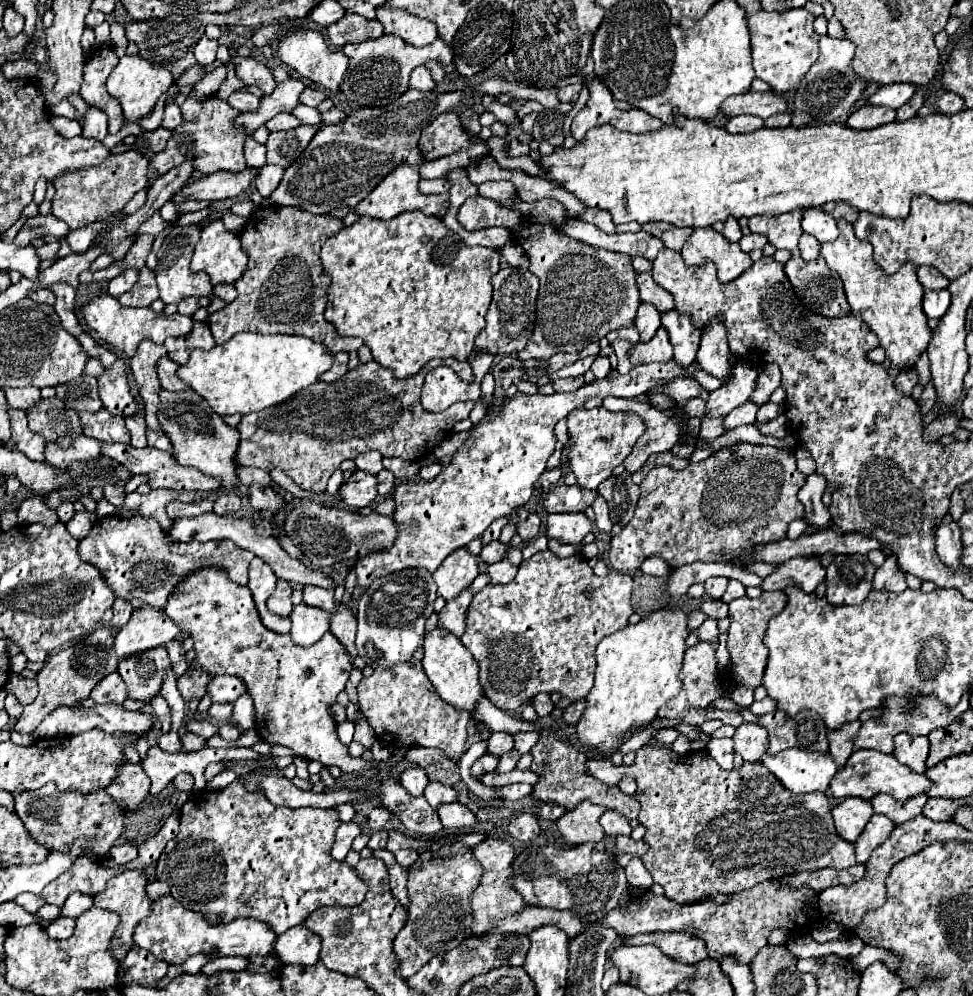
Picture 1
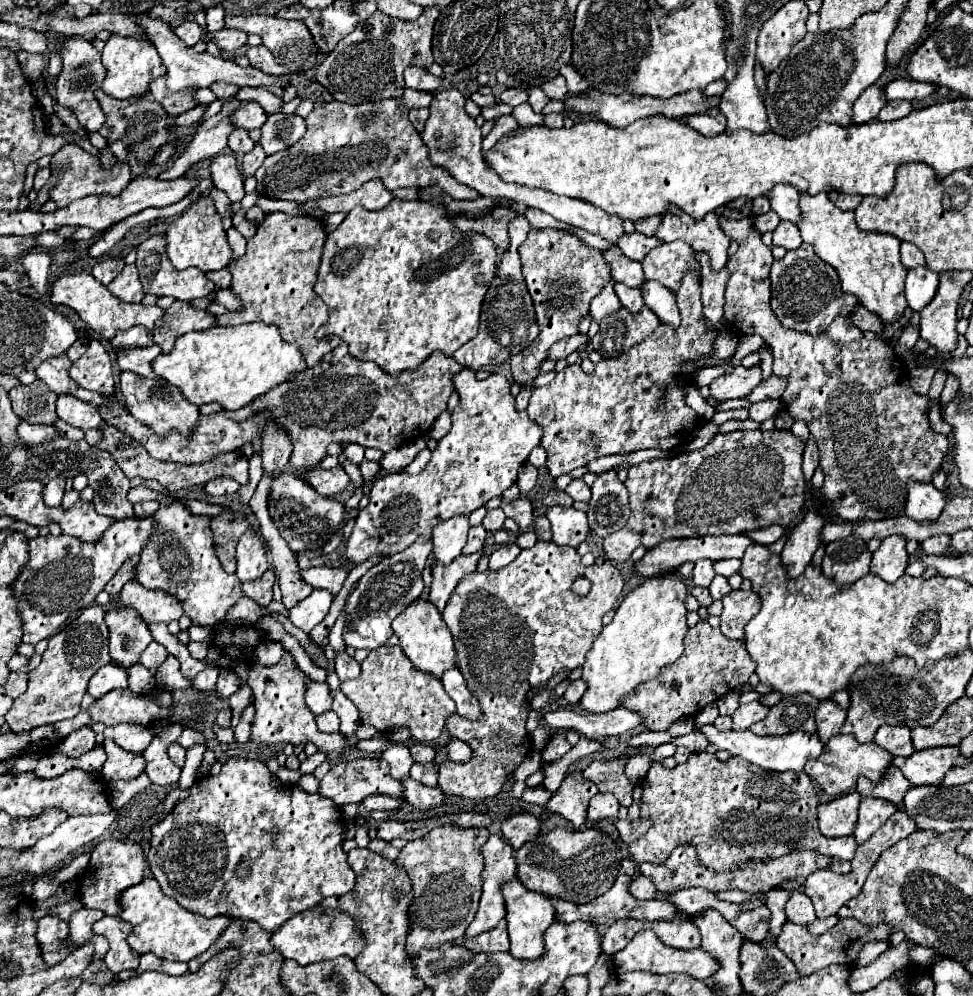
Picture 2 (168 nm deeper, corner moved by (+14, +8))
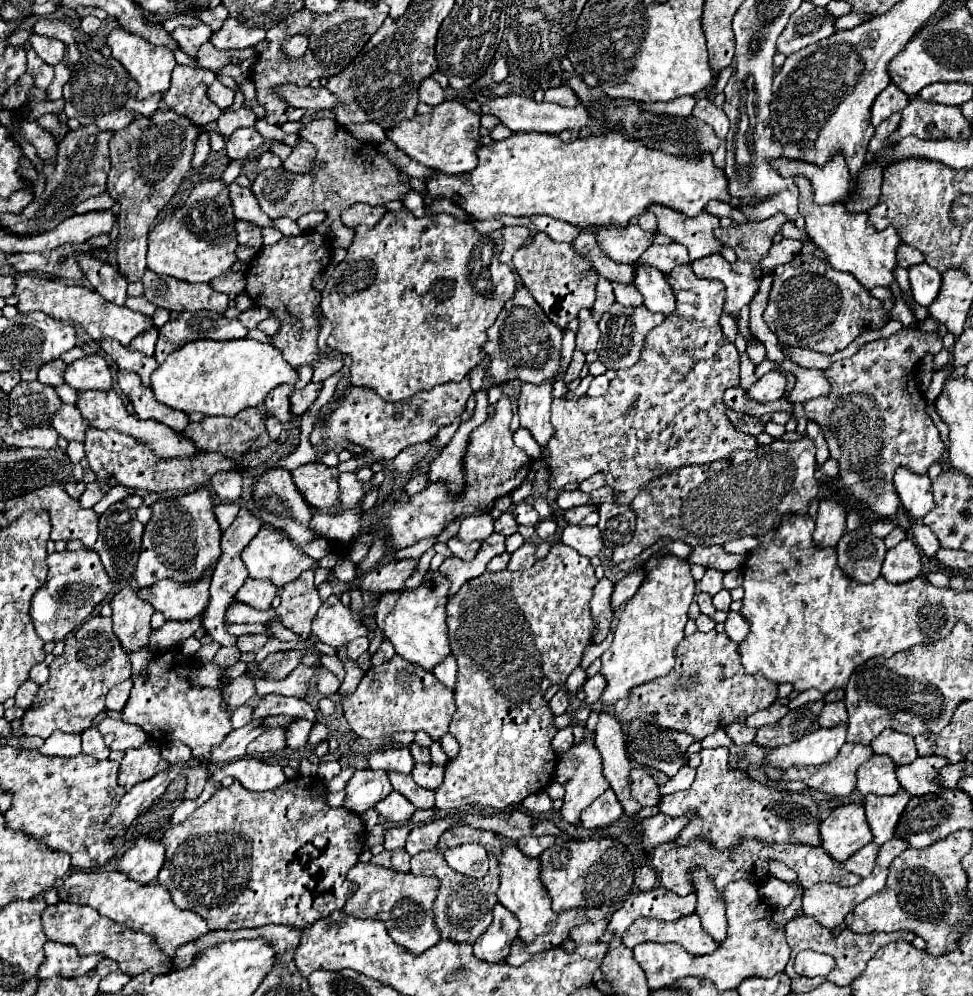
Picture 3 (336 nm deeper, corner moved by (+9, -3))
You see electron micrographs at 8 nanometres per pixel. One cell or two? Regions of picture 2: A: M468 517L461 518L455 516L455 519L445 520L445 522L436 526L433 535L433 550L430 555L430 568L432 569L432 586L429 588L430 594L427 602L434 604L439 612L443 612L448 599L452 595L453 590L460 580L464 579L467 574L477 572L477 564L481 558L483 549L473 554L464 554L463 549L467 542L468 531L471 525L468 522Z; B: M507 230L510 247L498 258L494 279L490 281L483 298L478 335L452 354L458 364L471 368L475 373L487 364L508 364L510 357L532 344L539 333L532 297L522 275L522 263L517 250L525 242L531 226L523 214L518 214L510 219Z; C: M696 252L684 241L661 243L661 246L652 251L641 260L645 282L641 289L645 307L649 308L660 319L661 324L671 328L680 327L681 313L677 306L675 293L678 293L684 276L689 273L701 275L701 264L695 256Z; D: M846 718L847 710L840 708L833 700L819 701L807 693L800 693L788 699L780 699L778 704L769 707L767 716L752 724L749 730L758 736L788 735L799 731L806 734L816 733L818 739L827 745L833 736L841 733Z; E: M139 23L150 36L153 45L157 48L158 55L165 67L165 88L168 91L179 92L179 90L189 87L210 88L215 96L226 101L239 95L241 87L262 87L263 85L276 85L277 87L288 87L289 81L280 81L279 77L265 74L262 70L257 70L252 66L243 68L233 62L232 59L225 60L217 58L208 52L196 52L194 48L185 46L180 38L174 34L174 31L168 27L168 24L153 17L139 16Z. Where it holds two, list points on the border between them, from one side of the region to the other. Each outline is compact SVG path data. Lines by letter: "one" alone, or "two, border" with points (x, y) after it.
A: two, border (462, 552), (446, 566), (437, 565), (432, 569)
B: one
C: two, border (645, 280), (652, 279), (675, 292)
D: two, border (819, 701), (814, 711), (816, 732)
E: two, border (208, 87), (215, 82), (230, 83), (240, 87)

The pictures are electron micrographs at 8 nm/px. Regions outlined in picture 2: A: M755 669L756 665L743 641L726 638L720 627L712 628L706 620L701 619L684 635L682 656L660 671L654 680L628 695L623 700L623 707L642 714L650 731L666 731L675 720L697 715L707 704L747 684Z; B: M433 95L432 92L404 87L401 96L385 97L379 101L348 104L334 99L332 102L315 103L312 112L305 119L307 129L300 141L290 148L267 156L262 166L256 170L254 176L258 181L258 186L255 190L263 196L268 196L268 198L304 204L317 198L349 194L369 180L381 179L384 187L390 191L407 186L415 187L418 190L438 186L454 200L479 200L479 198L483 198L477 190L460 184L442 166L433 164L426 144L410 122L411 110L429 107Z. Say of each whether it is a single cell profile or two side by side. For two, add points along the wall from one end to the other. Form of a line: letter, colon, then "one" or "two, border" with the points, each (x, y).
A: one
B: one

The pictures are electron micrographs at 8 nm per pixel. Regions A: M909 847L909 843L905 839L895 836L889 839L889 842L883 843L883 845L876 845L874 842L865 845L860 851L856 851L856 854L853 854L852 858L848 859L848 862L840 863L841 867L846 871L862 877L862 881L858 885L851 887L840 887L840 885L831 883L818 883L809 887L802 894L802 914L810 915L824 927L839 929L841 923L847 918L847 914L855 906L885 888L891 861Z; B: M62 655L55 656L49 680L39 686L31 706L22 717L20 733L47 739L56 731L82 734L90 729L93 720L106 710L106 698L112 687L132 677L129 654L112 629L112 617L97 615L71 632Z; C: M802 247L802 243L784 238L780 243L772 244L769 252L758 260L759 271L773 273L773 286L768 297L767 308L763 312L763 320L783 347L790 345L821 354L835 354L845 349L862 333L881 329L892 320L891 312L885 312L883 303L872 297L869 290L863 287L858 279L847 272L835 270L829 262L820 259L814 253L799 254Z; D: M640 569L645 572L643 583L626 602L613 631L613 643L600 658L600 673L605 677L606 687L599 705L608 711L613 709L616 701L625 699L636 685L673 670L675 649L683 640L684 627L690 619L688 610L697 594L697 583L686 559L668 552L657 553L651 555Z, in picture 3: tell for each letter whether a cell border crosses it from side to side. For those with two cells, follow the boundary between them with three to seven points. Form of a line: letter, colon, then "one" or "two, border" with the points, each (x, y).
A: two, border (880, 845), (872, 870), (867, 876), (862, 878)
B: one
C: two, border (798, 254), (790, 261), (777, 265), (771, 271)
D: one

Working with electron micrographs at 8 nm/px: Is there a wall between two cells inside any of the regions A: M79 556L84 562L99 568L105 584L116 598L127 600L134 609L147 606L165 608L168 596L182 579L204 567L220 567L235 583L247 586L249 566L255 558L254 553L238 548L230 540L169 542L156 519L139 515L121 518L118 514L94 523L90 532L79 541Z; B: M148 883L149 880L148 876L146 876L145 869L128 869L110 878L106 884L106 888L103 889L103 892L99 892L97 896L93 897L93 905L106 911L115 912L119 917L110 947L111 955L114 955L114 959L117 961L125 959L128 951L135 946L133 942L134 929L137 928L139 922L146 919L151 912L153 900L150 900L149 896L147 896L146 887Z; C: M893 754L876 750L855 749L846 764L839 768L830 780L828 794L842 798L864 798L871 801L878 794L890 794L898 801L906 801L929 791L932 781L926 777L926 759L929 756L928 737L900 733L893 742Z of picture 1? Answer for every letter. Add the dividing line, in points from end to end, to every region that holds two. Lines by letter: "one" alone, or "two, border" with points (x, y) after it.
A: one
B: one
C: two, border (893, 754), (913, 771), (924, 773)

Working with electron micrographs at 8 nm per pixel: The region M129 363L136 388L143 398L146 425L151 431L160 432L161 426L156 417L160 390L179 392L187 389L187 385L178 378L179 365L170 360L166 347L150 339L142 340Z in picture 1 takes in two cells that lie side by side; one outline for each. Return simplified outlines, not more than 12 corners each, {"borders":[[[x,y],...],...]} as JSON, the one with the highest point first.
{"borders":[[[143,339],[129,366],[143,398],[146,425],[161,431],[156,414],[162,385],[158,360],[166,347]],[[168,355],[156,371],[162,389],[179,392],[187,385],[178,378],[178,363]]]}

